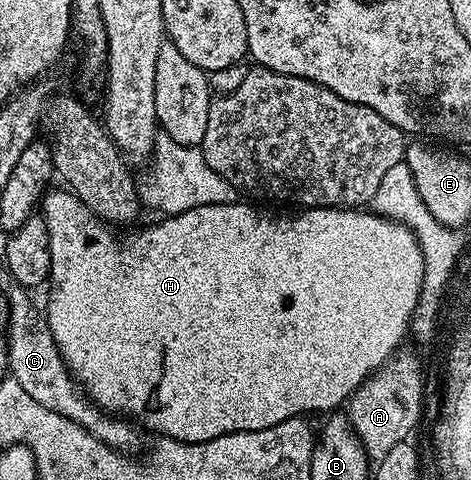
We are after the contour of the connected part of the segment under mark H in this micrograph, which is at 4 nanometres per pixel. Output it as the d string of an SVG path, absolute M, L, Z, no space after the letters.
M63 189L63 191L47 190L40 199L40 214L46 221L48 237L50 238L50 304L44 307L46 323L50 326L52 337L60 351L60 357L66 362L66 368L74 376L74 382L81 390L89 395L96 406L102 408L107 413L117 413L131 421L137 421L143 428L155 431L155 436L175 439L178 443L203 443L212 441L221 435L228 433L240 433L241 431L259 431L268 429L272 425L280 425L289 419L309 416L309 411L333 412L341 408L350 399L351 395L371 374L378 370L382 364L389 361L391 355L403 346L402 338L406 331L411 330L412 320L415 318L415 311L418 302L423 295L423 279L426 277L426 259L422 256L422 247L418 244L418 238L405 223L398 223L395 219L388 219L384 215L375 213L370 209L347 209L345 207L308 207L301 213L302 215L269 215L266 211L257 211L254 207L242 201L235 201L226 204L206 204L200 208L188 209L178 215L159 218L159 223L154 223L151 227L146 227L143 231L138 231L135 235L130 235L127 239L117 239L113 235L111 228L105 222L94 215L77 198L73 191Z

